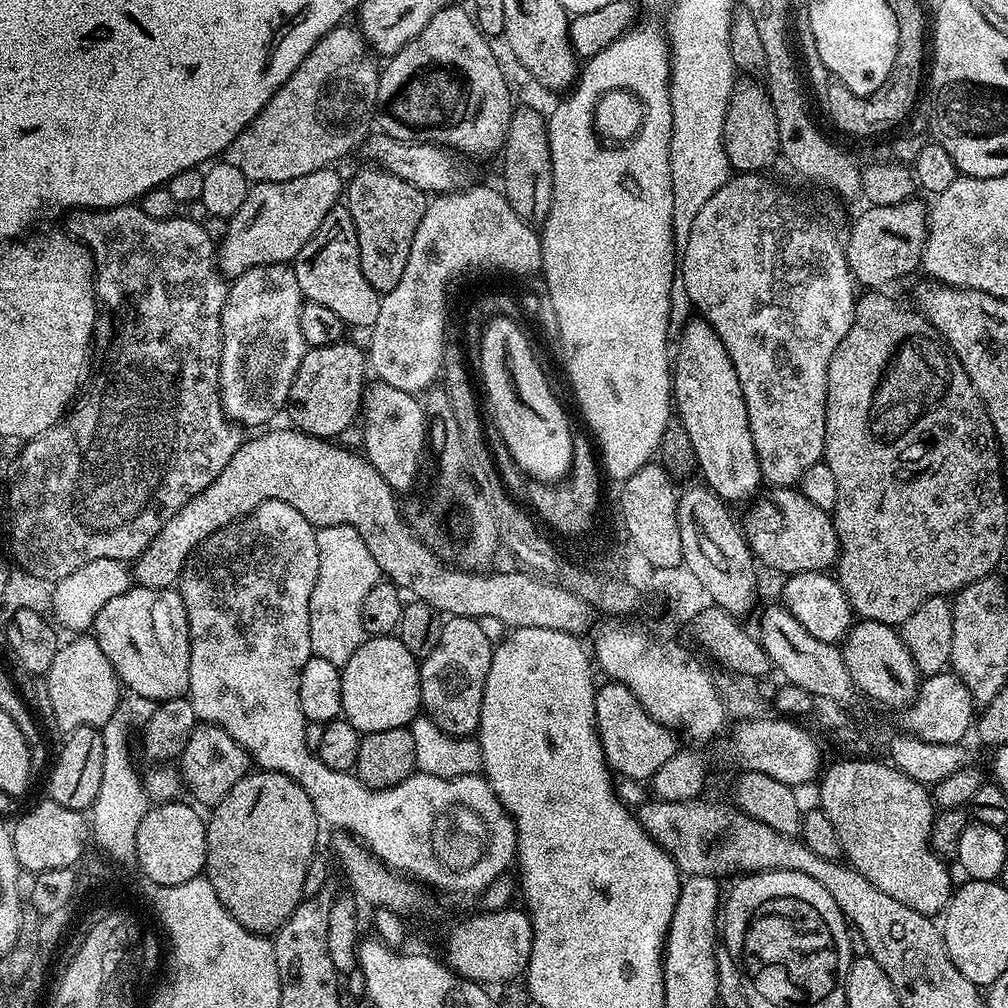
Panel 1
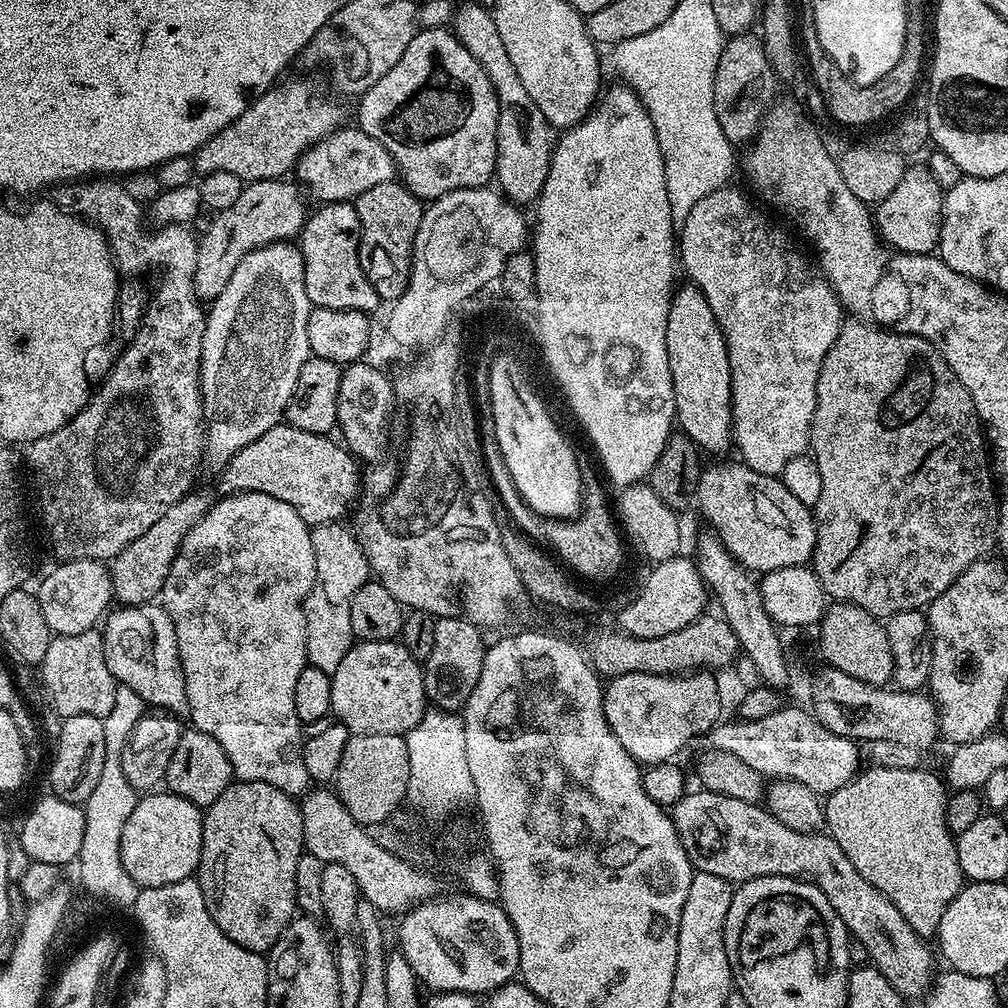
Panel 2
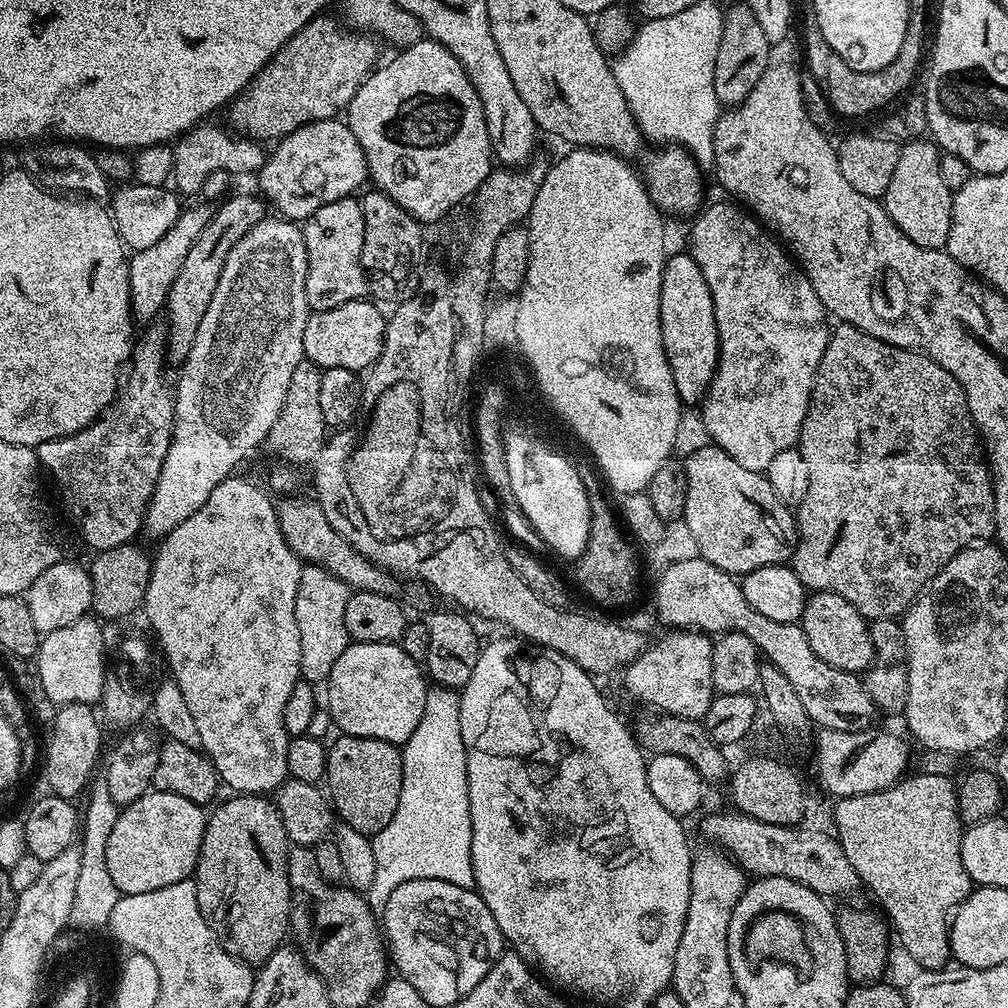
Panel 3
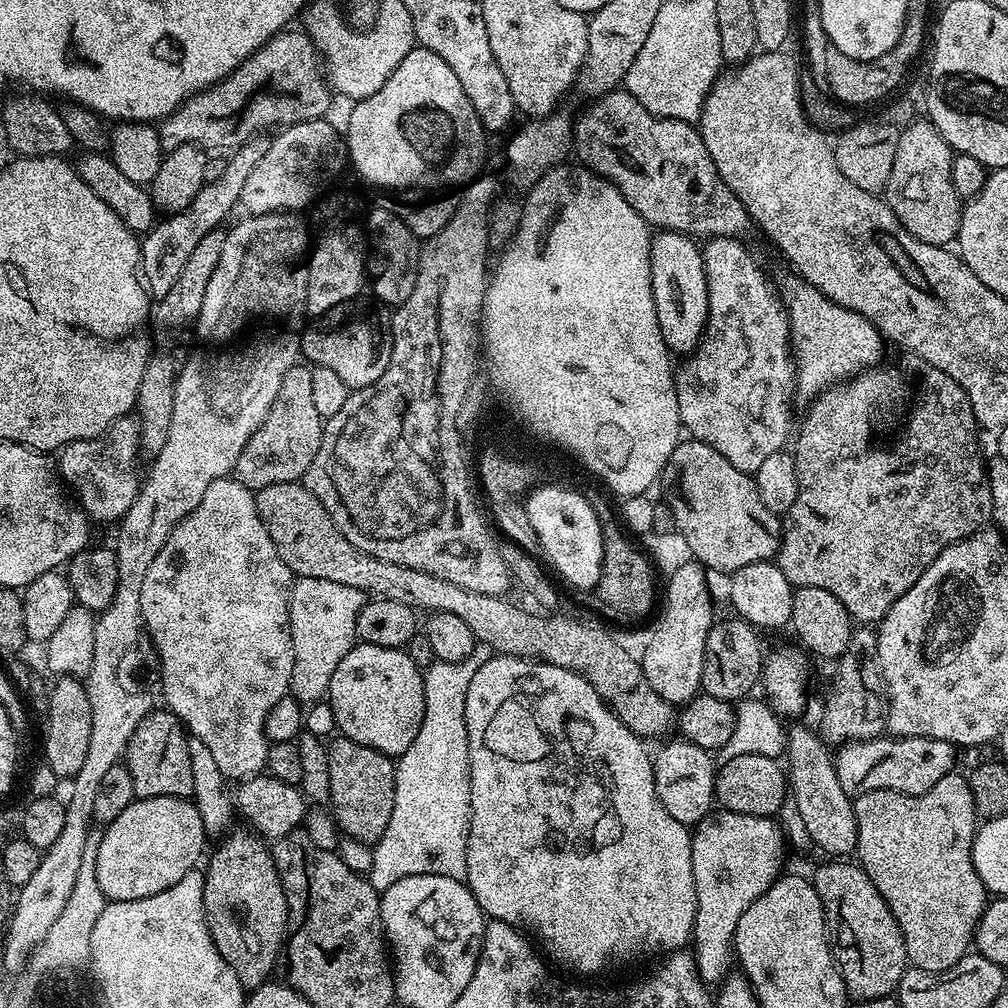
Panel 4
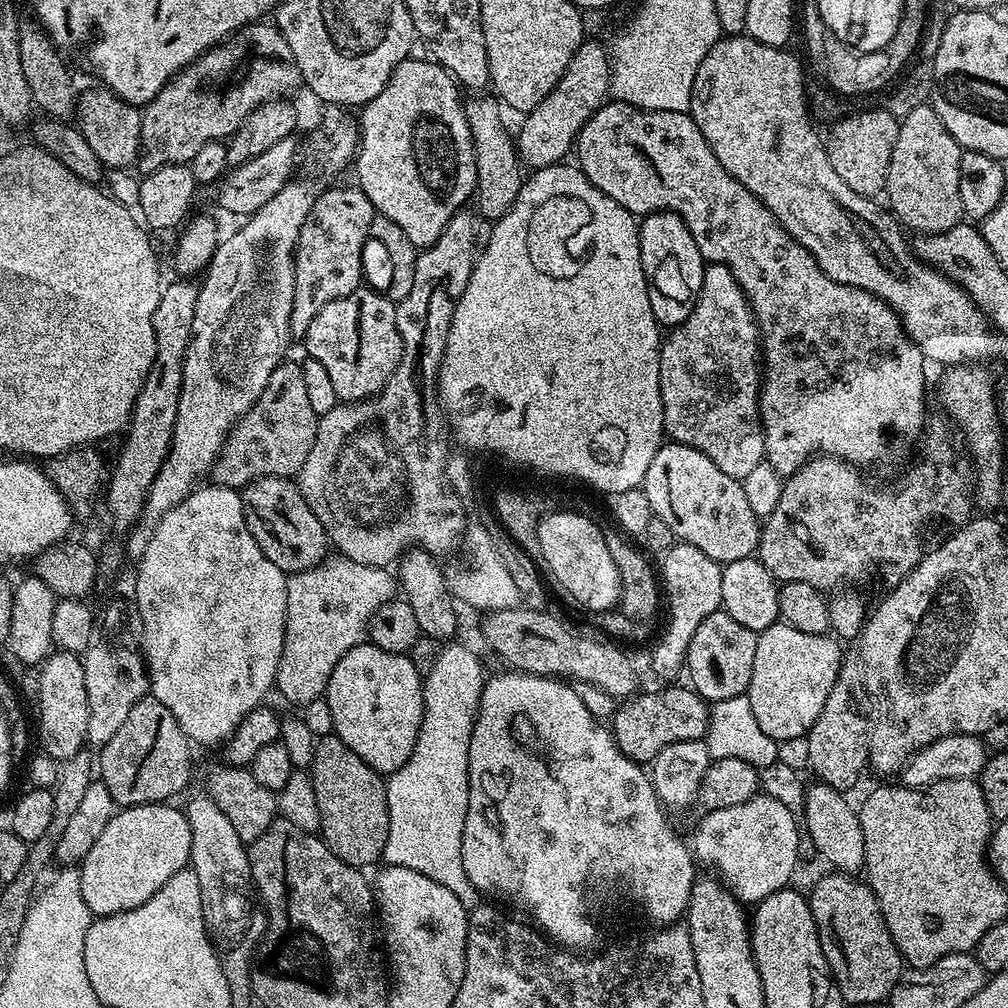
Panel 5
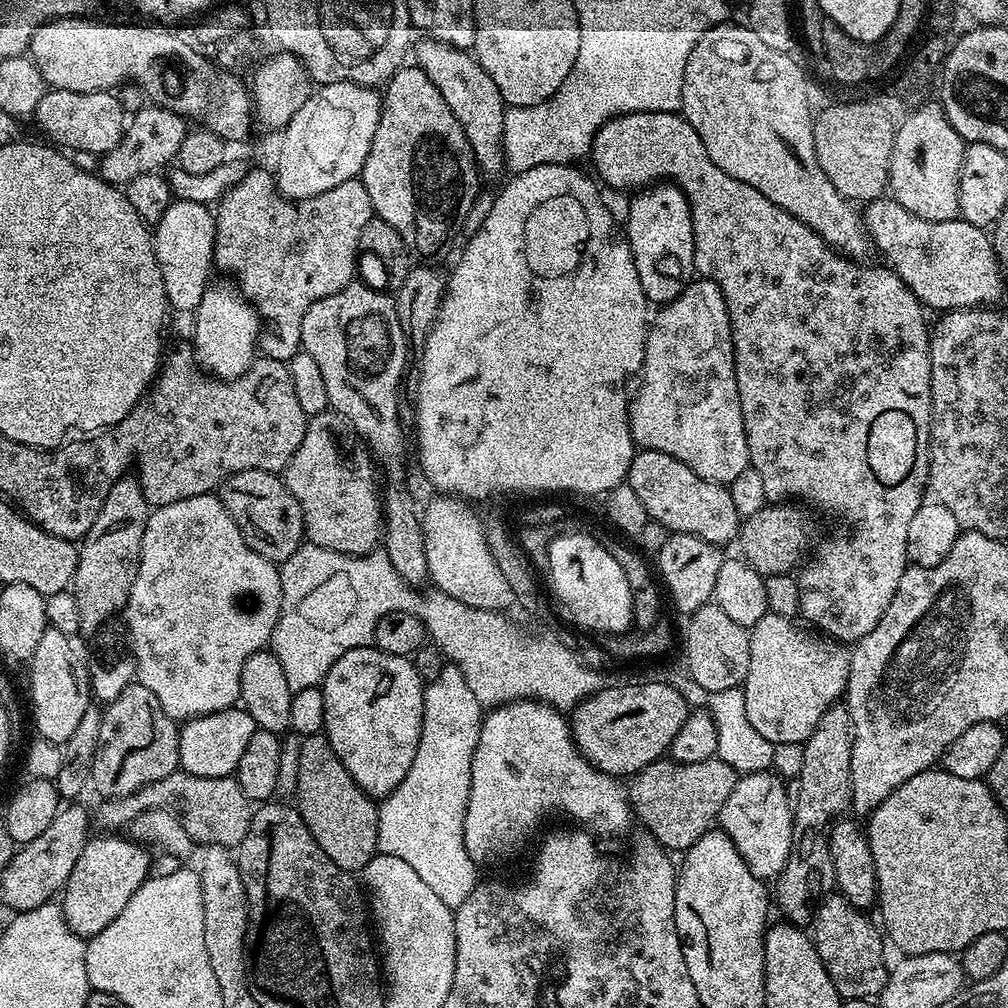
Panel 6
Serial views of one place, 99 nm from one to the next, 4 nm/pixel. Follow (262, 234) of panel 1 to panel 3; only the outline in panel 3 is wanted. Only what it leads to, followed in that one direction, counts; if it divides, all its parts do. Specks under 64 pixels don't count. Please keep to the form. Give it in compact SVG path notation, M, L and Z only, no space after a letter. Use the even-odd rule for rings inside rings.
M259 195L235 196L227 199L211 213L209 222L198 235L197 240L186 255L181 270L169 290L166 315L172 325L166 328L166 346L177 358L187 356L188 350L198 330L198 322L202 322L202 314L206 314L206 306L210 306L210 298L214 298L214 290L218 290L218 280L222 278L222 270L226 266L226 258L230 258L230 250L260 220L265 219L265 201ZM257 196L257 197L256 197ZM260 200L261 201L260 201Z

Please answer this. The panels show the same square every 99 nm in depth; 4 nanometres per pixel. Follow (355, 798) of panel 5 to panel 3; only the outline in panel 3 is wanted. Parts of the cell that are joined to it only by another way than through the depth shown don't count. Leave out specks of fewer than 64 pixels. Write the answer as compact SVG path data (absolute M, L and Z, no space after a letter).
M343 734L337 737L326 748L326 788L335 815L362 835L369 838L377 836L383 828L390 826L390 818L394 818L394 810L398 810L398 798L402 798L403 751L397 745L374 738Z

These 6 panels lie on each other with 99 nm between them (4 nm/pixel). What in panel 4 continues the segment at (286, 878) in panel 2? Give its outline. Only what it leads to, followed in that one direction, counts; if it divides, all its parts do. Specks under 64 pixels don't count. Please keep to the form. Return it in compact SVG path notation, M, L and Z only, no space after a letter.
M231 831L219 841L220 846L213 852L208 868L205 867L203 910L215 949L234 970L245 991L249 992L260 988L271 977L269 974L287 937L290 909L269 847L251 831L236 831Z

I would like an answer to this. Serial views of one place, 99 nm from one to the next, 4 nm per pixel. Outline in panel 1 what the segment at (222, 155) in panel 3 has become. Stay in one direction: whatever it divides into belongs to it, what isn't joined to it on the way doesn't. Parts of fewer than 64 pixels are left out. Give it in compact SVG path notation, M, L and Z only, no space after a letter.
M344 27L332 28L312 47L298 70L294 70L294 74L286 78L286 82L274 93L270 102L266 102L263 110L229 146L227 163L238 166L238 170L242 170L242 174L246 174L250 182L286 182L335 165L335 160L350 155L355 148L357 151L373 131L374 121L378 116L376 99L382 68L359 27Z

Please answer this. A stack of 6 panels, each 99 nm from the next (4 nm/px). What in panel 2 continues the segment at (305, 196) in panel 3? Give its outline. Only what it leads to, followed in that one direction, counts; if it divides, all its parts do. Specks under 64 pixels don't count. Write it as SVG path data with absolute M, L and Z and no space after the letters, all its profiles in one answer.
M341 126L318 143L311 144L295 166L295 179L312 191L316 202L352 202L370 190L370 186L378 186L397 175L396 163L378 141L358 126L348 127Z

